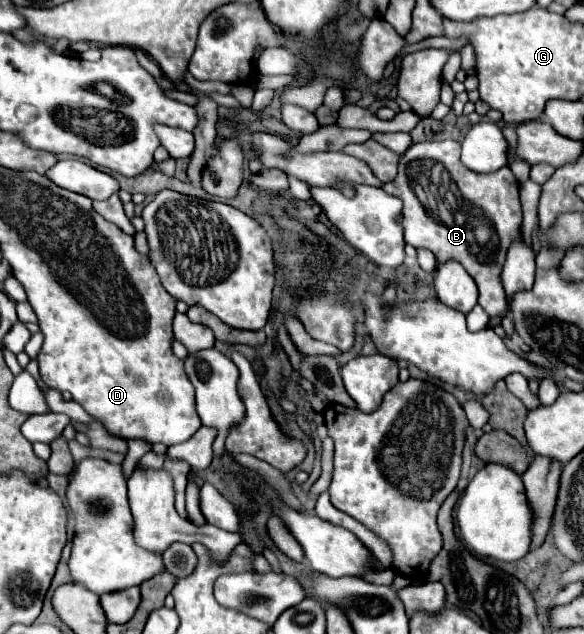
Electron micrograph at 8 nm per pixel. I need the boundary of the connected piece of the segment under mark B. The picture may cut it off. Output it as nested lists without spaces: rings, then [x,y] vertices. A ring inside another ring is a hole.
[[[455,140],[443,142],[421,142],[407,148],[399,160],[399,172],[395,180],[383,184],[381,188],[387,194],[393,194],[403,200],[401,210],[401,226],[405,234],[405,242],[415,248],[429,248],[437,262],[457,260],[465,266],[471,278],[477,282],[479,288],[479,304],[485,312],[495,316],[507,314],[507,296],[501,284],[501,270],[505,264],[505,254],[513,240],[521,236],[521,204],[519,204],[519,182],[513,172],[503,166],[493,174],[477,174],[465,168],[459,160],[461,144]]]

